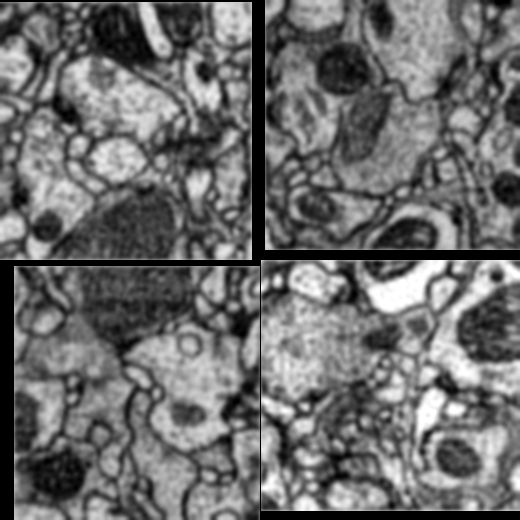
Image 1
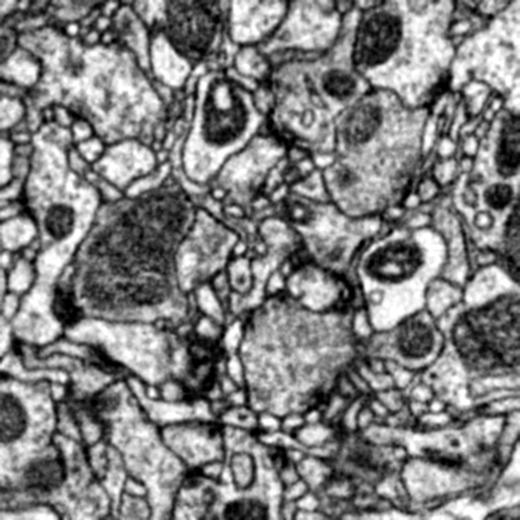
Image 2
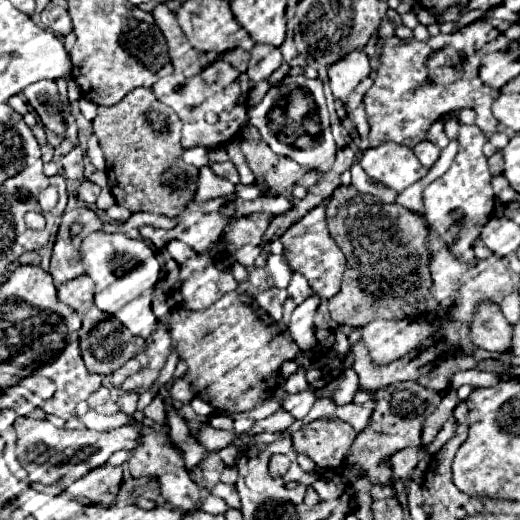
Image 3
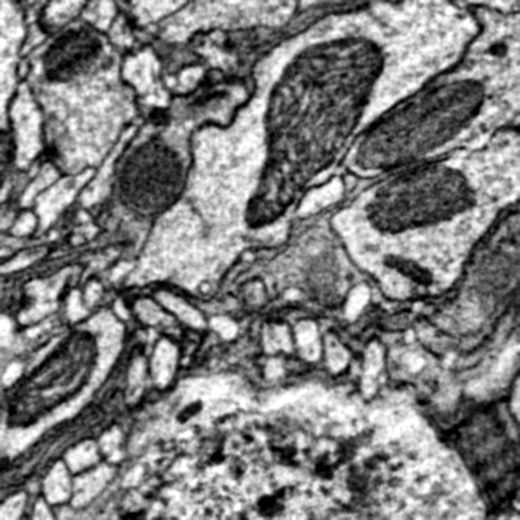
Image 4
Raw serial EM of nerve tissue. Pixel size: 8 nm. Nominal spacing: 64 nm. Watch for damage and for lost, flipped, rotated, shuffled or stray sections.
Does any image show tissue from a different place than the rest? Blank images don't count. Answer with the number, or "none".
4

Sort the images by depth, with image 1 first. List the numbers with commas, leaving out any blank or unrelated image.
1, 2, 3

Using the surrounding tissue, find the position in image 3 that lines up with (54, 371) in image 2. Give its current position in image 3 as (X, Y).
(465, 371)

